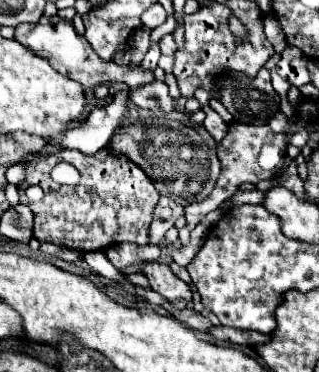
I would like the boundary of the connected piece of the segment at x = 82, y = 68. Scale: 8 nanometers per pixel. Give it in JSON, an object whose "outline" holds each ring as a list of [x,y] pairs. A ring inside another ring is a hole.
{"outline":[[[48,17],[48,19],[42,19],[42,23],[48,23],[48,29],[46,29],[48,35],[44,35],[44,31],[42,31],[42,35],[34,33],[34,41],[26,41],[28,37],[24,35],[24,45],[34,49],[38,55],[46,57],[52,63],[54,69],[58,69],[62,75],[82,83],[86,89],[94,89],[98,85],[110,85],[110,83],[124,83],[130,89],[138,89],[138,87],[144,87],[148,83],[156,81],[154,71],[152,69],[144,69],[142,65],[132,67],[130,63],[128,65],[118,65],[114,61],[98,59],[98,55],[94,53],[90,43],[76,33],[72,21],[64,21],[60,17]]]}

